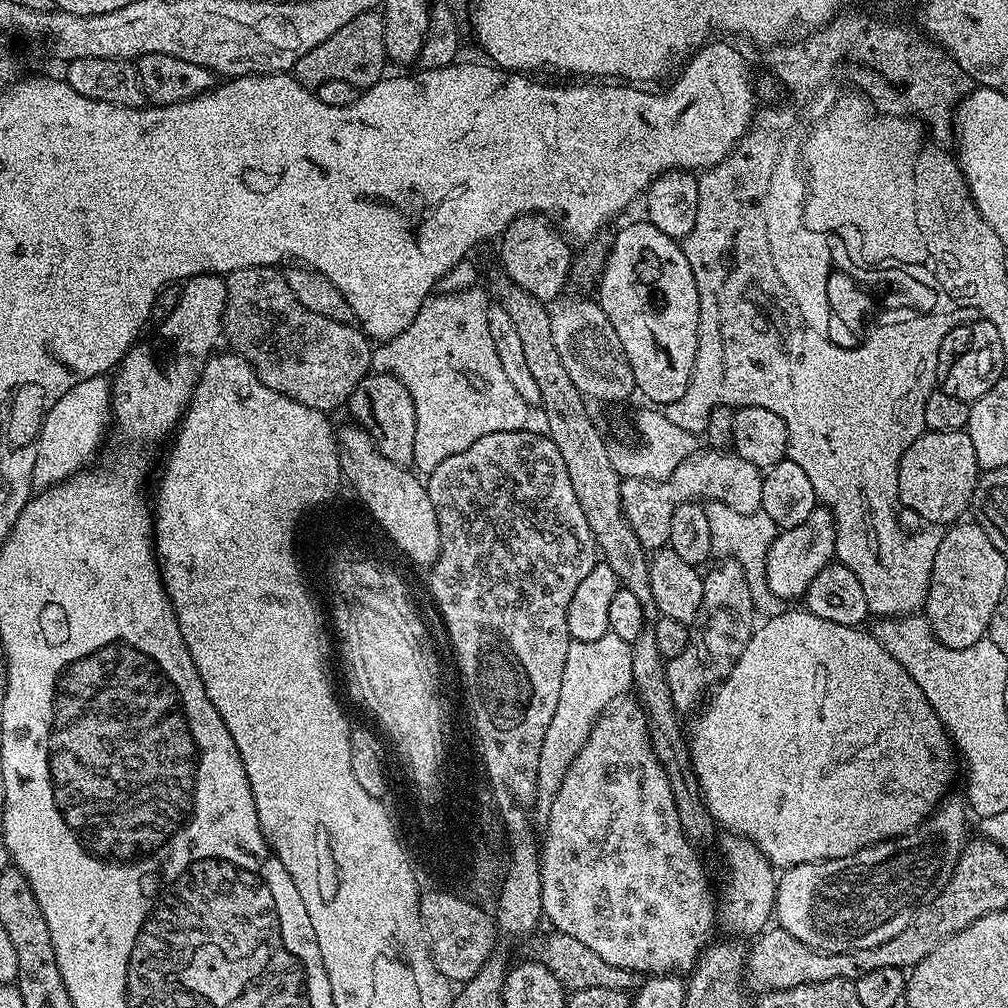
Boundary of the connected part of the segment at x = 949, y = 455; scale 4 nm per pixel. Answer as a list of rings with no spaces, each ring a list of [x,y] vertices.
[[[961,430],[959,432],[929,432],[924,431],[911,446],[909,446],[902,454],[902,462],[898,466],[898,494],[900,495],[900,503],[906,509],[909,508],[912,512],[917,512],[918,515],[932,526],[951,526],[961,519],[963,512],[969,511],[972,495],[976,489],[976,481],[980,479],[982,469],[978,466],[978,458],[974,458],[974,442],[970,442],[967,431]]]

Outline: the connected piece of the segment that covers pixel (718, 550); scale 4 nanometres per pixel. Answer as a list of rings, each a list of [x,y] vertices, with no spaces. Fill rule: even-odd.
[[[708,502],[704,504],[706,518],[710,522],[710,542],[712,551],[717,557],[736,560],[738,566],[746,574],[746,582],[750,586],[752,600],[756,603],[757,609],[769,617],[780,615],[782,602],[770,590],[766,582],[766,554],[769,546],[774,542],[778,531],[776,523],[763,510],[754,514],[738,514],[738,510],[730,510],[722,502]]]

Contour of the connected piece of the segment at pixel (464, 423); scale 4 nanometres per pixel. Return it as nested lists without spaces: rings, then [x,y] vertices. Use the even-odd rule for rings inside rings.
[[[480,286],[461,292],[433,294],[425,300],[414,322],[401,336],[385,340],[372,353],[372,367],[378,372],[389,372],[406,386],[414,402],[416,429],[414,430],[414,458],[412,464],[420,474],[433,472],[438,462],[446,462],[450,454],[462,454],[466,446],[474,446],[478,438],[499,432],[518,432],[525,427],[530,406],[514,390],[510,378],[502,370],[498,350],[490,336],[488,310],[490,301]]]

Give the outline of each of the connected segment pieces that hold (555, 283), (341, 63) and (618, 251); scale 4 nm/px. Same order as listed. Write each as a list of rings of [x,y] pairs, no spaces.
[[[525,212],[510,226],[506,226],[504,235],[499,237],[500,262],[511,283],[522,290],[534,294],[534,298],[545,302],[559,294],[570,280],[570,273],[574,263],[573,245],[569,243],[563,232],[543,214]]]
[[[373,10],[358,14],[358,18],[346,22],[338,34],[330,34],[330,38],[314,46],[310,54],[302,54],[296,63],[294,75],[303,88],[315,90],[322,86],[322,82],[339,78],[342,82],[350,82],[358,90],[367,90],[385,79],[384,64],[384,17],[379,11]]]
[[[641,218],[637,224],[628,224],[610,240],[604,269],[598,277],[599,288],[600,309],[604,311],[606,318],[610,318],[610,326],[614,326],[618,342],[622,342],[622,350],[626,350],[635,387],[640,387],[641,394],[648,399],[645,401],[653,405],[678,402],[678,398],[686,394],[686,386],[694,370],[700,313],[698,286],[694,286],[694,274],[690,270],[690,262],[686,262],[683,247],[647,219]]]

